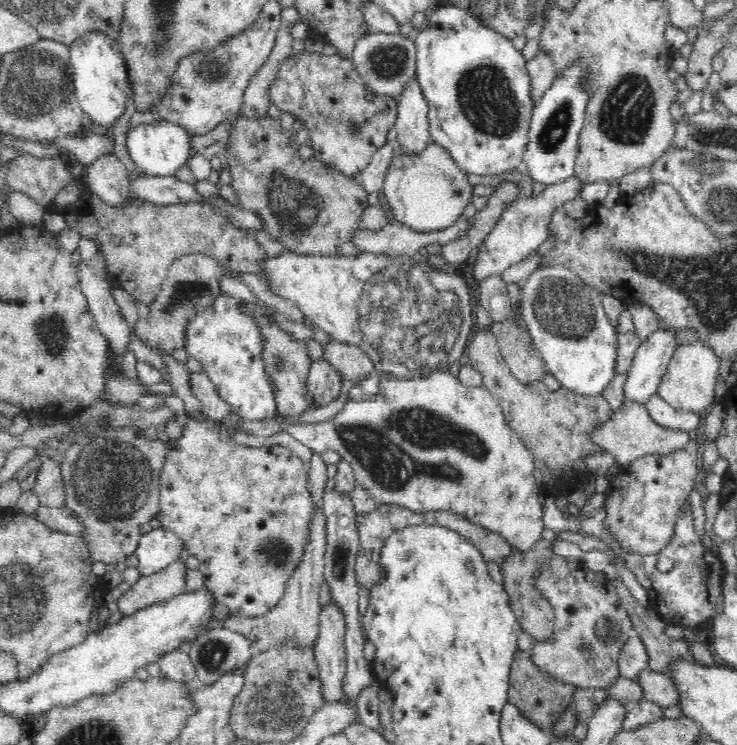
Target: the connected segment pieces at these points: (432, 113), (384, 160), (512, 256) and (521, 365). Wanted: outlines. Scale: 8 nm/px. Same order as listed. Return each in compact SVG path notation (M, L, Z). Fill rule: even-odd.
M442 3L427 13L426 20L428 25L414 40L417 52L415 79L428 105L430 142L446 149L448 156L466 173L498 176L522 167L535 102L527 62L511 40L521 36L530 22L519 21L512 12L489 22L464 9Z
M384 142L372 155L366 168L358 174L358 178L368 193L378 193L383 188L384 178L394 155L394 143Z
M542 192L529 197L520 197L516 202L506 207L502 213L502 218L491 230L490 234L479 247L473 275L477 282L488 279L491 275L500 275L511 266L520 263L540 247L549 236L550 214L558 208L558 204L548 202Z
M511 314L506 316L504 320L500 320L498 322L493 323L490 330L492 331L492 335L494 335L494 339L496 339L496 343L498 343L498 349L501 350L500 354L502 355L503 360L506 362L506 365L510 367L510 371L512 375L520 382L520 383L532 383L536 381L541 381L547 369L545 368L546 364L544 363L543 358L539 355L534 354L534 345L531 335L529 334L529 330L523 321L523 318L511 317Z

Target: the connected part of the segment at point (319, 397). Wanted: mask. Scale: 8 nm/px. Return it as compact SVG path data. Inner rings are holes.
M322 358L311 364L305 382L305 394L310 399L310 408L316 408L336 400L343 381L340 374Z

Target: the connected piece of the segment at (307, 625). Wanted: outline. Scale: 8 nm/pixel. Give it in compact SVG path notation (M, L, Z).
M312 451L312 459L310 460L310 470L308 472L309 493L313 505L313 518L310 520L310 528L308 528L308 542L304 546L304 554L300 558L300 562L294 568L292 576L286 582L284 594L278 600L278 604L256 617L243 617L242 615L231 615L224 621L220 622L214 618L209 628L222 627L234 632L243 634L249 641L254 651L264 651L268 648L276 647L285 641L293 645L307 644L314 646L316 638L318 638L318 624L321 615L321 606L319 596L321 595L321 584L324 582L323 570L325 568L325 552L327 549L326 523L324 515L322 498L324 498L324 490L326 490L326 482L328 482L328 470L321 454Z

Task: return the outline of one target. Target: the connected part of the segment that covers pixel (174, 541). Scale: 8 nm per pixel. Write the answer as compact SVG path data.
M156 527L140 534L135 551L141 576L153 575L179 560L183 542L178 535L168 529Z

